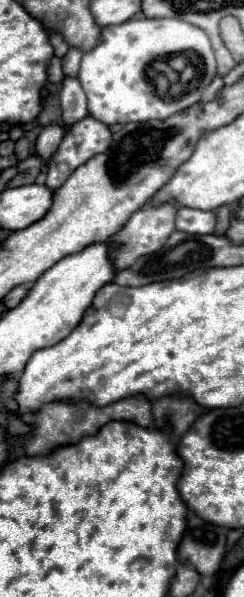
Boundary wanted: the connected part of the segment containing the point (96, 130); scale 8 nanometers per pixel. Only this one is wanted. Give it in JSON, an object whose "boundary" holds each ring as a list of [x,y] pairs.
{"boundary":[[[91,116],[75,122],[51,158],[45,186],[49,190],[57,190],[81,164],[103,154],[107,146],[111,146],[111,132],[103,122]]]}

